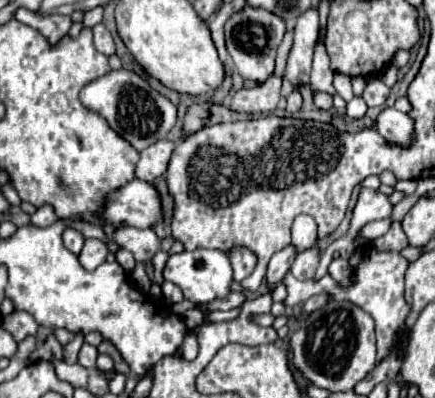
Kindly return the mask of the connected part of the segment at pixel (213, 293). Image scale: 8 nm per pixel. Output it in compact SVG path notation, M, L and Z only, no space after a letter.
M195 249L195 251L181 251L167 259L167 265L163 269L163 279L171 281L181 287L187 301L193 303L209 303L213 299L221 299L229 293L233 273L229 257L223 251L217 249Z

